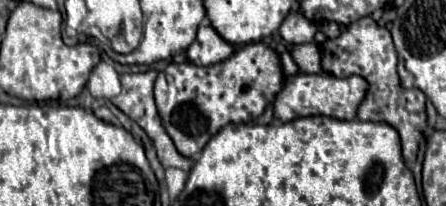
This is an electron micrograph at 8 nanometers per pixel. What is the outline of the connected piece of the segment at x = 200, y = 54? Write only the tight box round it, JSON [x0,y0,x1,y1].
[188,19,234,65]

